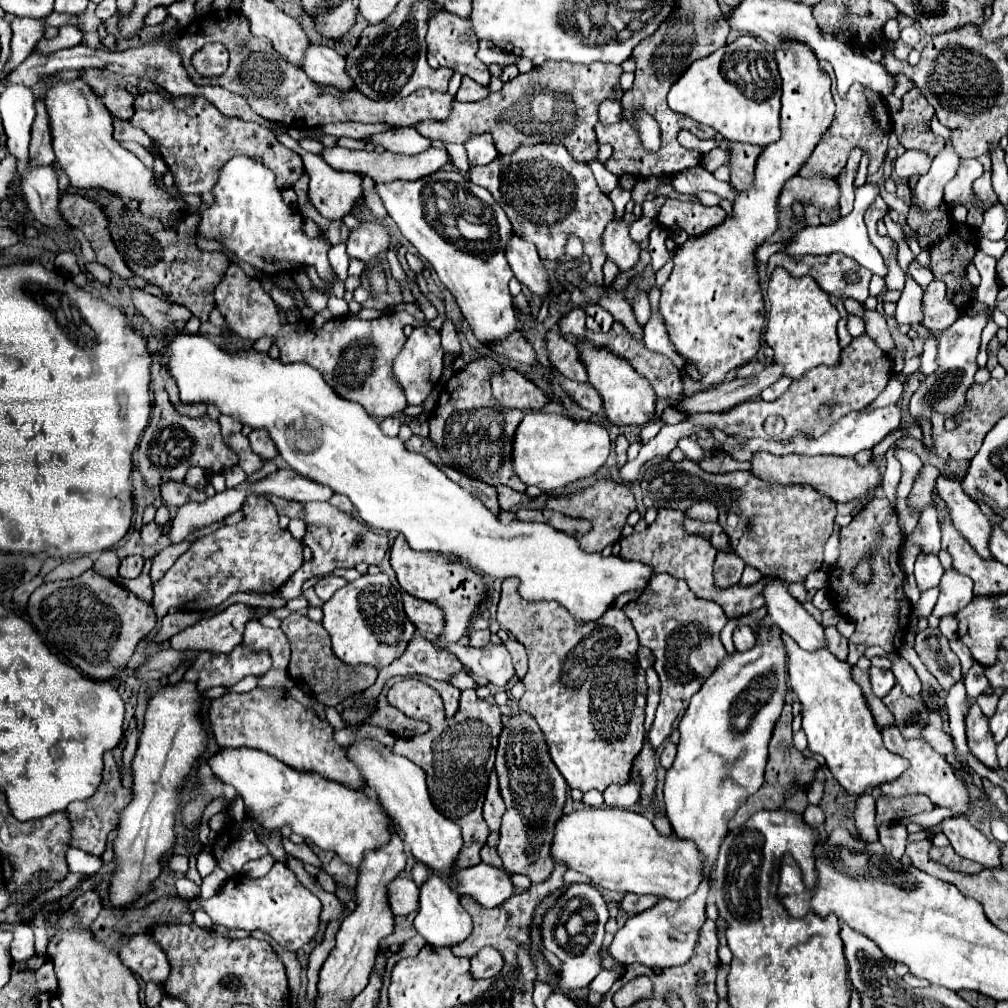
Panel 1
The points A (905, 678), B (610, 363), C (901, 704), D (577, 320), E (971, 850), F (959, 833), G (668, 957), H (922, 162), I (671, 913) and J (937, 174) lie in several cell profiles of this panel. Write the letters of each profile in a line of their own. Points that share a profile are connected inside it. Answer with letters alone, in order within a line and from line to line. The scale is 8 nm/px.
A
B D
C
E F
G I
H
J

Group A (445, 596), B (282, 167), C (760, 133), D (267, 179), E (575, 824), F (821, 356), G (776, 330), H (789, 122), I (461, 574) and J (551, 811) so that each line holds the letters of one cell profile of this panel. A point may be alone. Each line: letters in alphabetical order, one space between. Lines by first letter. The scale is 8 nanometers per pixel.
A I
B
C
D
E
F G
H
J

